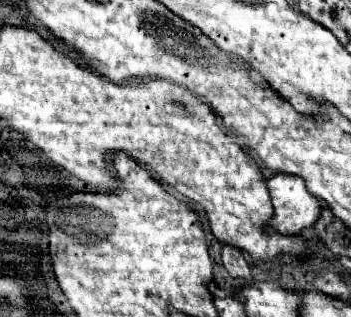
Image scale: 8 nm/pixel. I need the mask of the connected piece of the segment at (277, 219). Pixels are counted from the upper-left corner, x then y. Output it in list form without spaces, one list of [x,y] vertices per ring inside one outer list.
[[[277,173],[267,181],[275,209],[269,227],[281,235],[301,235],[303,229],[317,221],[321,211],[319,201],[307,191],[305,181],[297,177]]]

